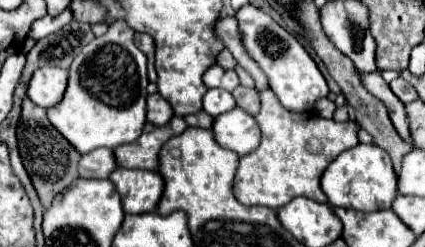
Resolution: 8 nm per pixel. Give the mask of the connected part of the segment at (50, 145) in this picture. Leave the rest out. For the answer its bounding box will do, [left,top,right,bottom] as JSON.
[17,99,79,207]

